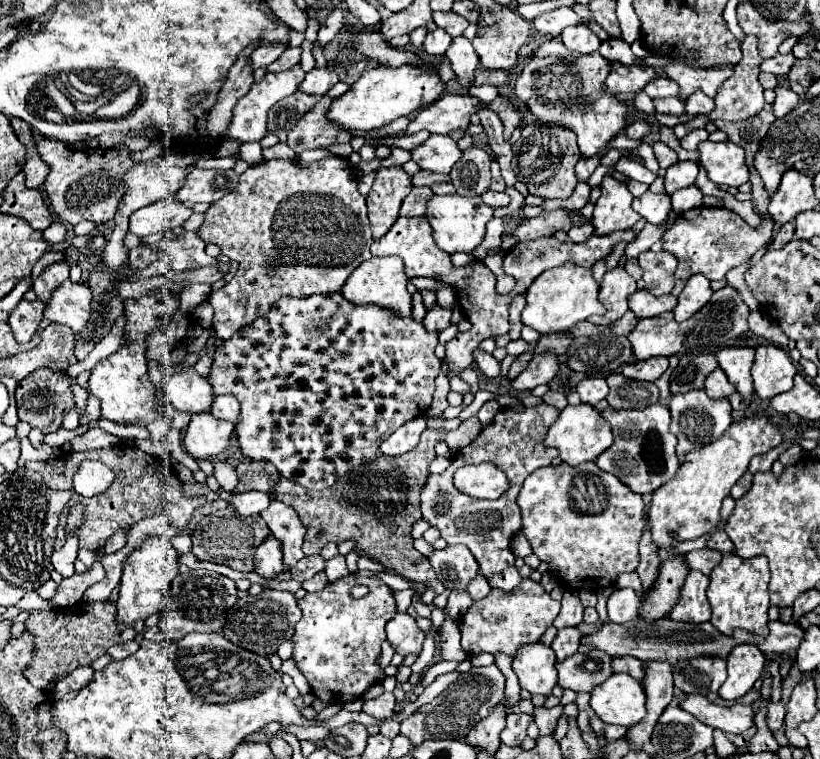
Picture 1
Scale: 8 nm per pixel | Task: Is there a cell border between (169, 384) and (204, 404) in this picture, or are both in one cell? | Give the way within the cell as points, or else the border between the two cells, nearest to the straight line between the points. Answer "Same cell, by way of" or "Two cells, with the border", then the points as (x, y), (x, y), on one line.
Same cell, by way of (188, 396)

